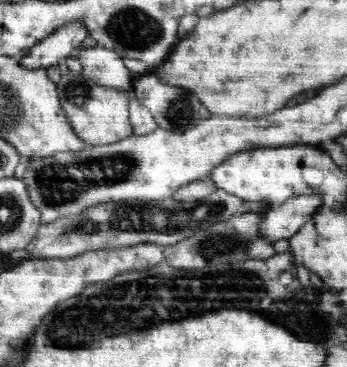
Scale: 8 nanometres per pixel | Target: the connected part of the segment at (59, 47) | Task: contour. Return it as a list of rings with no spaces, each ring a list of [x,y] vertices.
[[[81,20],[62,24],[62,28],[38,42],[27,55],[18,56],[17,63],[25,68],[43,69],[58,65],[75,52],[86,36],[87,30]]]

